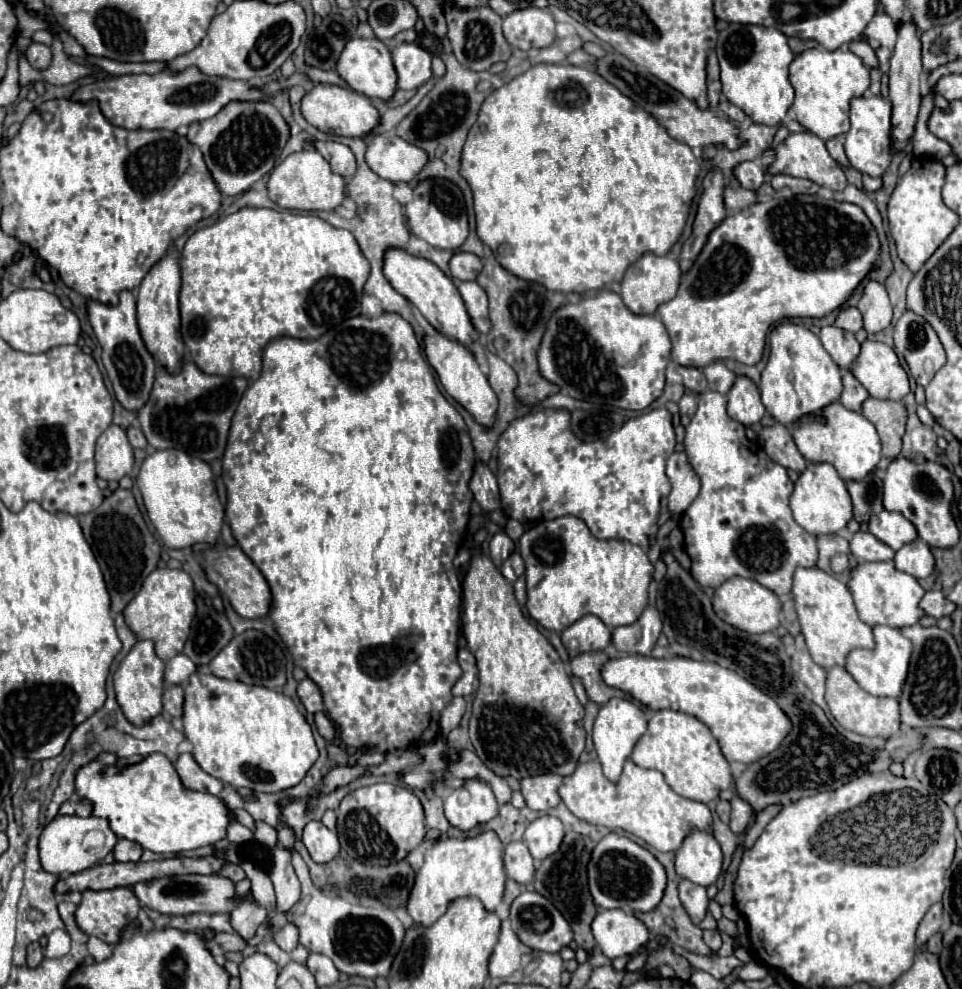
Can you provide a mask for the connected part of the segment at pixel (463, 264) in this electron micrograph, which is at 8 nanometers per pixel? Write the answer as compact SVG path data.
M459 252L451 258L449 268L451 268L451 276L455 276L459 280L475 280L483 268L483 260L475 254Z

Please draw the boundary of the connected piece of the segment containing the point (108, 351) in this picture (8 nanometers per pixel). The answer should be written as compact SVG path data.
M123 290L119 294L117 306L105 306L97 300L87 300L87 316L93 326L93 332L103 348L101 360L107 370L107 376L113 384L115 396L127 410L137 410L145 400L149 398L149 392L153 388L153 376L155 376L155 358L145 348L145 342L141 340L139 328L137 328L137 316L135 316L135 296L129 290Z

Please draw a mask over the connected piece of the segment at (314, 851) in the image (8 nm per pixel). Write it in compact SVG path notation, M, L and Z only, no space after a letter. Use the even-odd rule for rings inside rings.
M311 820L305 828L303 828L303 836L301 836L305 848L309 850L311 858L319 864L325 864L329 860L333 860L339 854L339 840L337 834L331 832L329 828L325 828L321 822Z

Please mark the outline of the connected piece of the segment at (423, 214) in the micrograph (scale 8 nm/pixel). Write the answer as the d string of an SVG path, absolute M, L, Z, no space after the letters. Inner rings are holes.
M443 178L421 180L413 190L413 200L409 204L405 204L405 216L407 216L407 224L409 224L411 234L423 238L433 248L457 250L469 234L463 194L457 184L443 180Z

